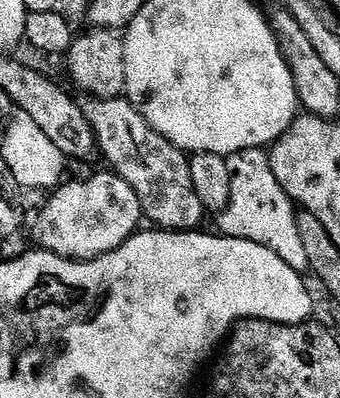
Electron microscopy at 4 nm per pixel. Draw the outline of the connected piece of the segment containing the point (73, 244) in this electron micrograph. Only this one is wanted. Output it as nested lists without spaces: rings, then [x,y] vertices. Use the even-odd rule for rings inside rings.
[[[117,171],[109,172],[113,173],[97,173],[86,181],[66,180],[50,196],[54,197],[46,203],[41,219],[37,223],[37,241],[41,244],[38,246],[42,250],[57,253],[60,257],[72,257],[74,261],[94,261],[96,257],[115,251],[138,232],[140,225],[137,224],[141,221],[141,213],[143,217],[141,197],[137,194],[136,187],[125,178],[128,176]]]

